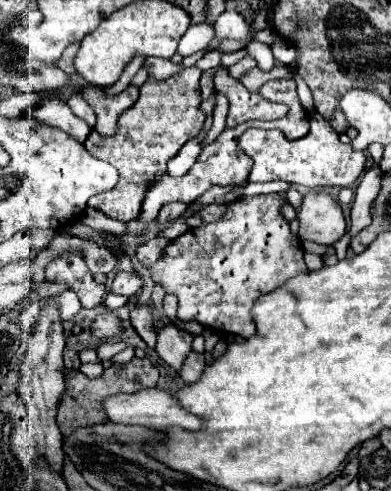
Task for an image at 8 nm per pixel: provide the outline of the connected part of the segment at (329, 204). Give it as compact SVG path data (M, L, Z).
M307 193L297 213L301 223L299 239L333 245L345 233L345 219L339 203L327 193Z

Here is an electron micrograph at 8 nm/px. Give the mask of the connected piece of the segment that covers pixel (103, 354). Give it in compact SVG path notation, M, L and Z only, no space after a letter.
M120 341L120 342L101 342L93 348L96 349L98 357L101 361L111 359L114 355L118 354L119 352L123 351L127 347L127 344Z

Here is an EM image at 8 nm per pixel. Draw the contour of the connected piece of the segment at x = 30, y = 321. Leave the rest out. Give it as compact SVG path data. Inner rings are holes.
M33 302L20 314L20 327L22 331L29 331L33 327L40 312L40 303Z

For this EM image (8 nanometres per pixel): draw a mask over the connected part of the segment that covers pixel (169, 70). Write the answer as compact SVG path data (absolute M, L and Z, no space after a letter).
M147 57L143 61L143 67L147 69L147 75L153 79L169 79L171 75L177 75L183 67L171 63L169 59L161 59L161 57Z

